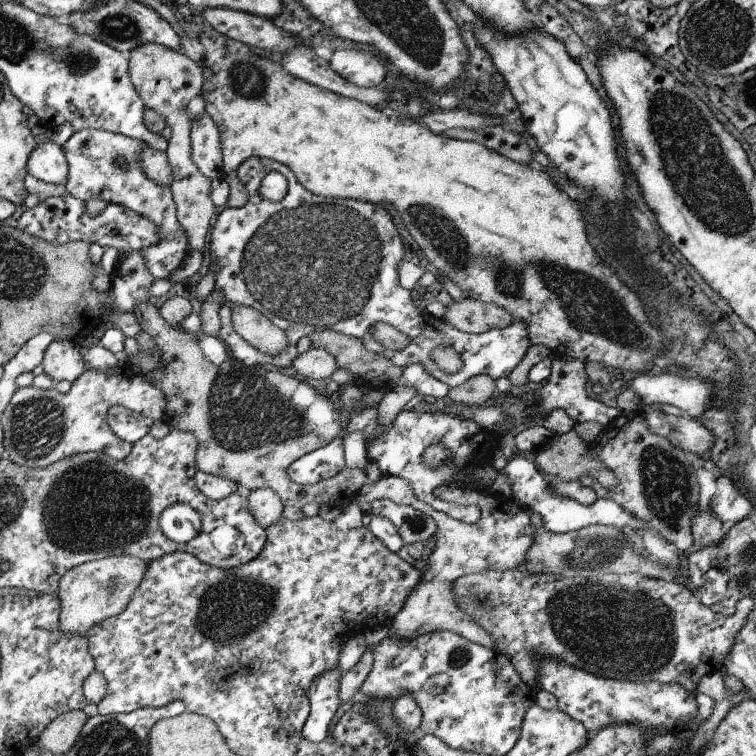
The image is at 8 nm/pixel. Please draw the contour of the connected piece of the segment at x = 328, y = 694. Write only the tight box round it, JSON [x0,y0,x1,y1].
[302,666,342,743]

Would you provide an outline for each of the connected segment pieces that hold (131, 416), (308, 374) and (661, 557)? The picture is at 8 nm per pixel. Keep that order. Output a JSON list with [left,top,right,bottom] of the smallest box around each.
[[107,404,154,444],[292,347,338,380],[500,458,680,575]]

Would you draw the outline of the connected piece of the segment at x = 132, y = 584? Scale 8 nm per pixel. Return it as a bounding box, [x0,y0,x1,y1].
[59,555,148,634]

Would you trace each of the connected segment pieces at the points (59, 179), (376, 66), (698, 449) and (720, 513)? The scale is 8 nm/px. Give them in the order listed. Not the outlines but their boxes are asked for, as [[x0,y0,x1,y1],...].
[[28,140,68,184],[330,49,384,88],[642,405,715,457],[708,473,754,524]]

